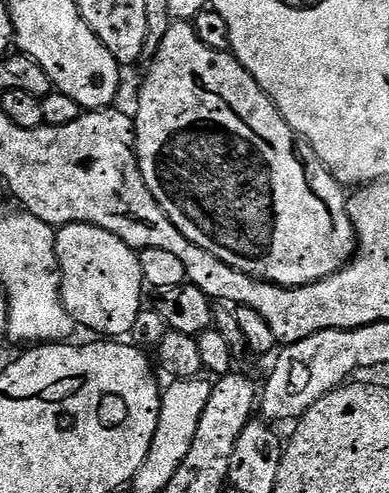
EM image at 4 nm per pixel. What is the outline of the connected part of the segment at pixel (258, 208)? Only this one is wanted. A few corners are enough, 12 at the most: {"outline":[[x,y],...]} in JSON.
{"outline":[[174,21],[136,99],[166,217],[305,287],[345,188],[227,51]]}

